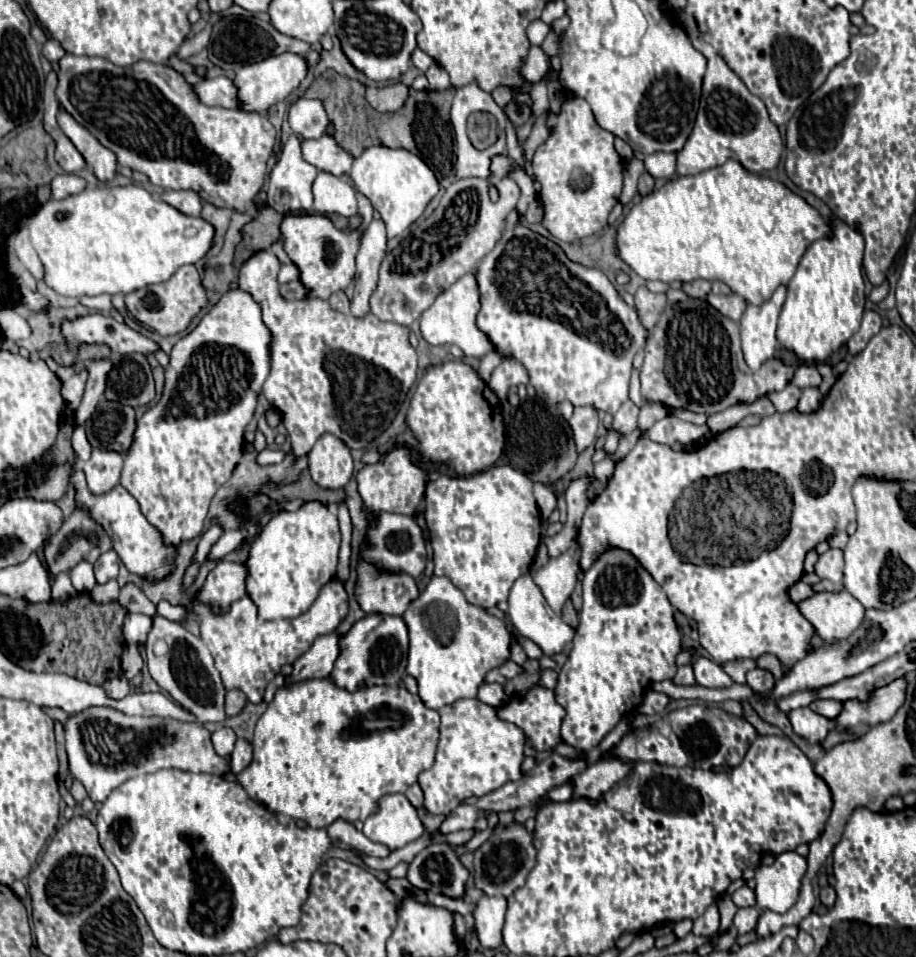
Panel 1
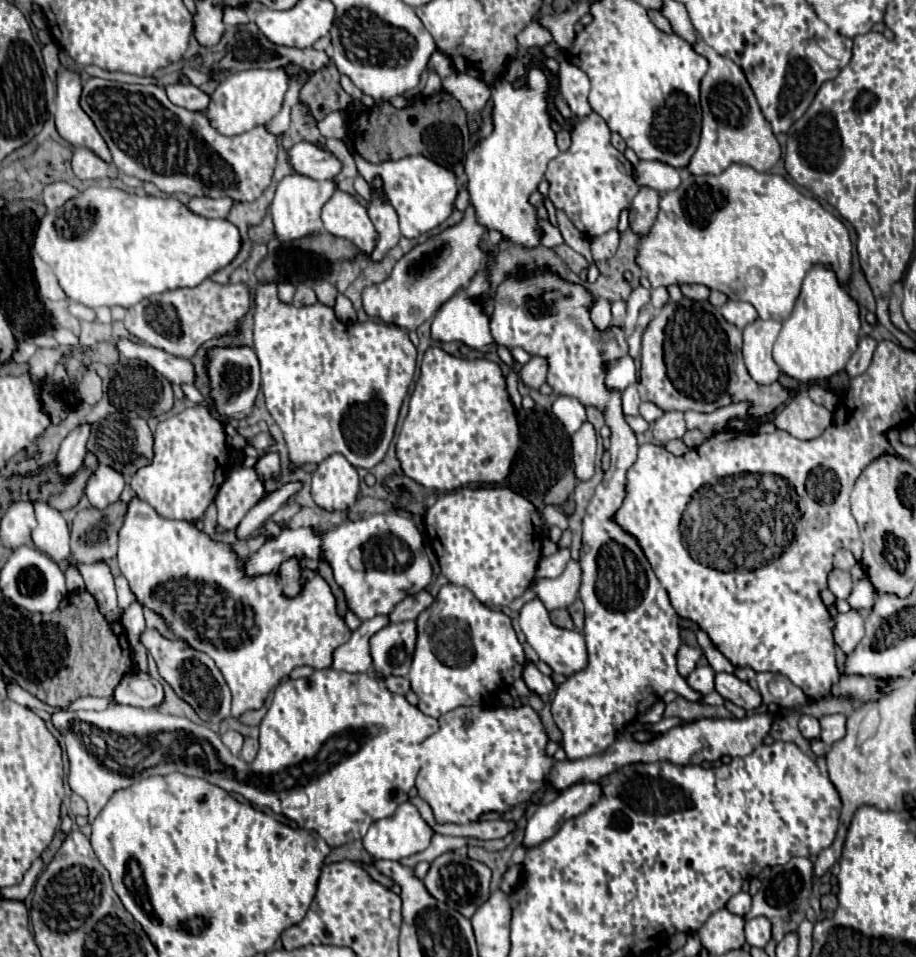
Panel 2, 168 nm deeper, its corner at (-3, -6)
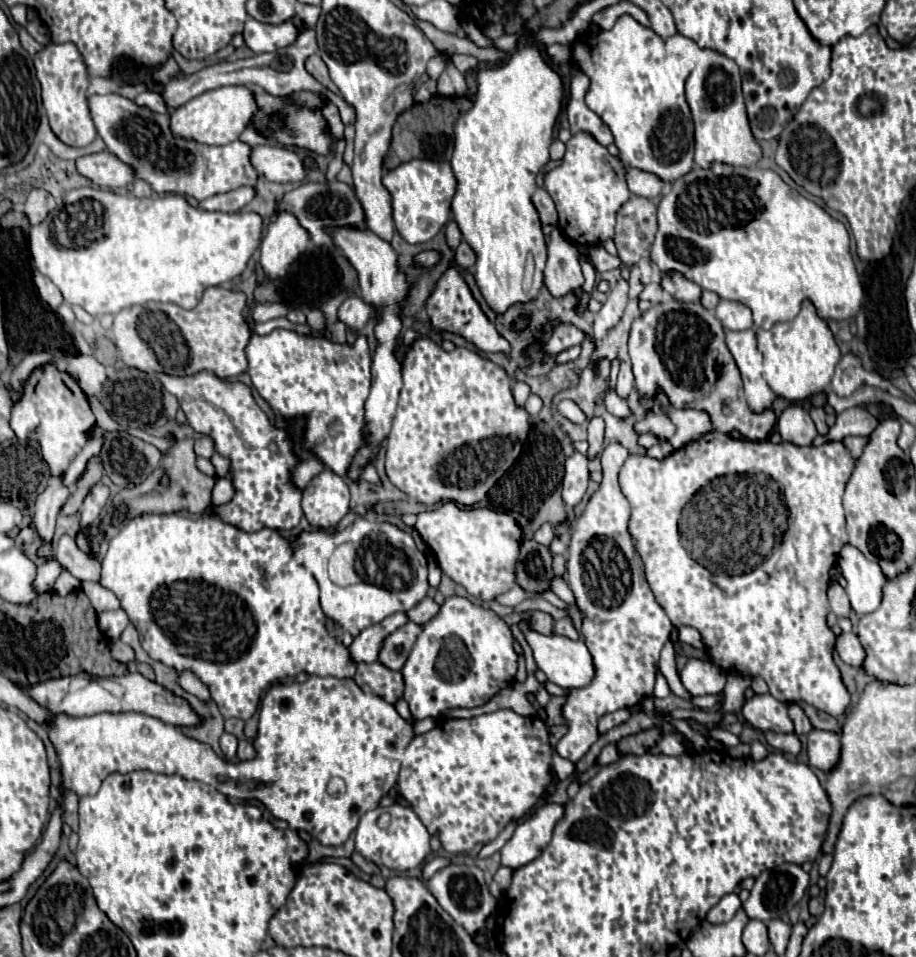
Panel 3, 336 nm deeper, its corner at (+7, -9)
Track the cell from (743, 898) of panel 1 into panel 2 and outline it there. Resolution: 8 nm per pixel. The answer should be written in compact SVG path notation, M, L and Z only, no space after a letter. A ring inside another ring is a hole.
M738 892L736 896L732 896L726 904L726 908L738 916L744 916L746 912L750 912L750 894L748 892Z

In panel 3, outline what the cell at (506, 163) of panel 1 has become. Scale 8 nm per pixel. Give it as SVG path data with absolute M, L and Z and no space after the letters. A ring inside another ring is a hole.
M526 45L526 47L518 47L504 65L500 67L484 67L478 71L478 93L476 93L476 101L472 105L470 111L466 111L464 115L458 117L458 121L454 123L454 155L452 155L452 169L454 169L454 175L458 179L458 189L456 189L456 195L452 199L452 215L454 215L454 221L458 223L458 229L462 233L462 239L474 249L476 253L476 265L474 265L474 279L476 279L476 285L482 293L482 297L486 299L486 303L490 305L490 309L496 313L496 315L502 315L506 313L514 303L528 303L528 301L534 301L538 291L542 289L544 285L544 277L542 277L542 271L544 271L544 263L546 263L546 241L544 241L544 233L542 233L542 223L540 223L540 215L532 203L532 193L536 191L536 175L538 171L550 161L548 157L548 147L552 143L552 133L554 133L554 125L556 125L556 119L560 115L560 109L562 109L562 101L564 101L564 85L562 85L562 79L560 75L550 67L550 63L546 61L542 49L538 45Z

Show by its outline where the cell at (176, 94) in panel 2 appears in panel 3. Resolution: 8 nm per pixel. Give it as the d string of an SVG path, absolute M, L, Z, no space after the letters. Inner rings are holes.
M144 91L144 93L140 93L140 95L134 99L134 103L140 105L140 107L150 109L150 111L154 111L154 113L166 113L164 103L160 103L160 95L154 93L154 91Z

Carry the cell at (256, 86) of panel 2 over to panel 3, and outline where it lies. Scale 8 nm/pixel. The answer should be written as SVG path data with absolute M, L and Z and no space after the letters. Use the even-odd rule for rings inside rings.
M244 85L218 87L198 95L196 99L178 107L176 111L170 111L170 131L174 137L182 137L188 141L204 145L226 145L236 141L236 137L240 137L240 133L248 127L254 113L256 101L248 87Z

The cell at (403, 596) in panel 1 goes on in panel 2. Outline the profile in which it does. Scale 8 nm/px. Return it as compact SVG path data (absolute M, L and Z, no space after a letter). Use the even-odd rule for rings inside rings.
M426 590L414 594L414 596L406 596L402 602L396 604L396 608L388 614L388 618L390 618L390 622L416 620L416 616L418 616L424 608L428 608L428 606L432 604L432 600L434 600L434 598L432 598Z

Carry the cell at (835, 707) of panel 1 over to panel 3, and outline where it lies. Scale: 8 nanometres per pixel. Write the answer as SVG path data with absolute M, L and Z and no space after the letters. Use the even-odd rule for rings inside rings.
M812 729L808 733L808 757L812 767L824 773L832 771L840 759L840 735Z

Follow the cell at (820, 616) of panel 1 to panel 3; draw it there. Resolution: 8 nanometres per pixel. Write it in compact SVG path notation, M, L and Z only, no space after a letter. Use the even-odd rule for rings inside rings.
M842 633L836 641L836 651L840 659L852 667L860 667L866 659L866 651L854 633Z

